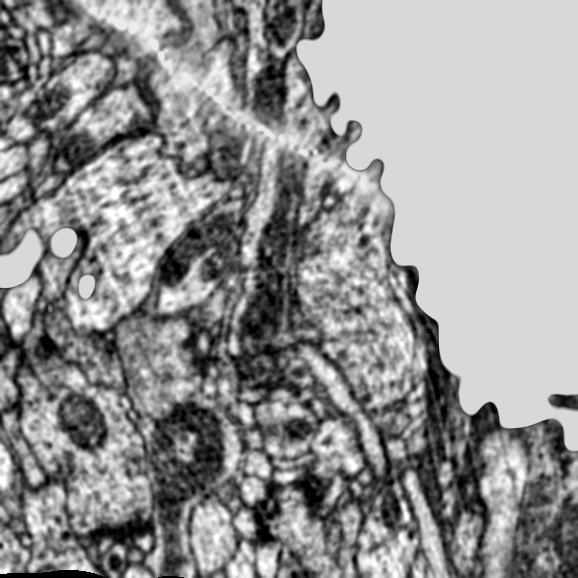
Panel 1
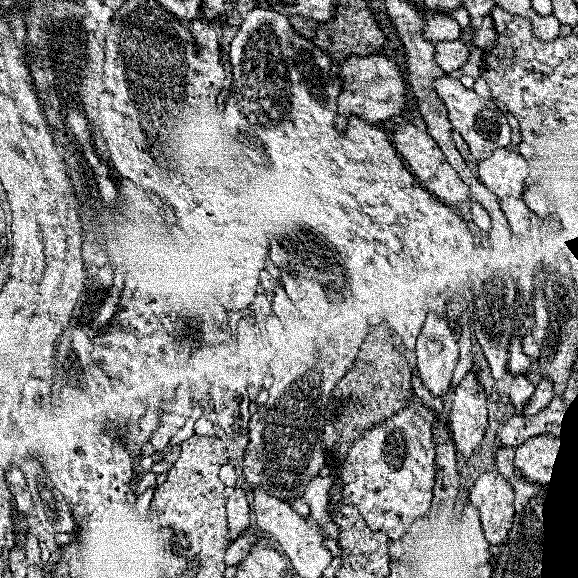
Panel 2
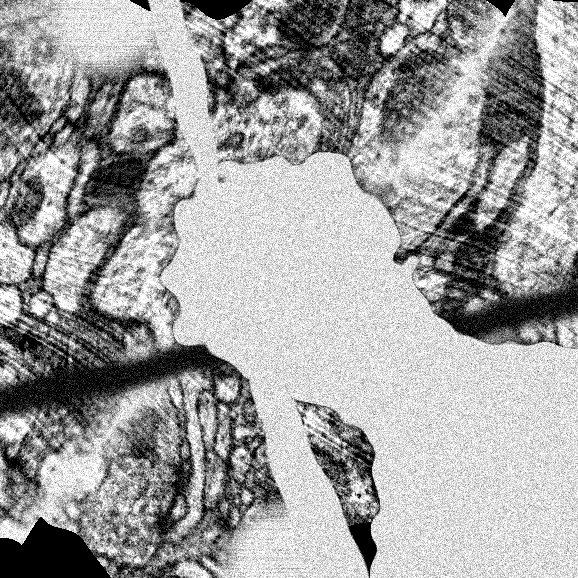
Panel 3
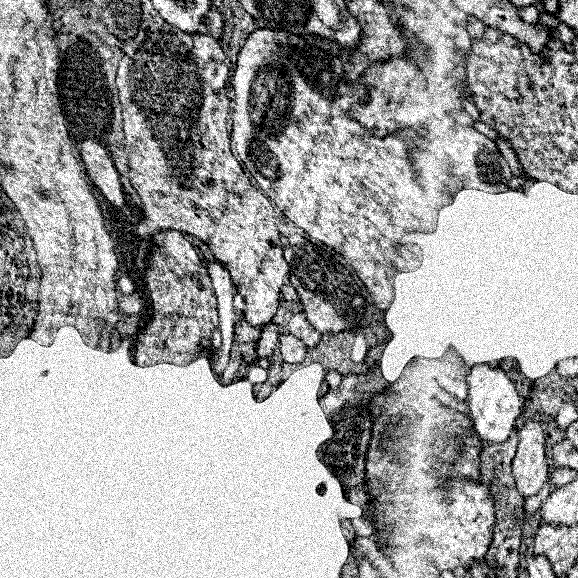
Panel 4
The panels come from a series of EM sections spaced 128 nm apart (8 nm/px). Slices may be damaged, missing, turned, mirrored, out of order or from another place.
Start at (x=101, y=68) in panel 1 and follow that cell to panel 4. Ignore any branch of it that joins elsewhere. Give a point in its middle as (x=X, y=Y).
(x=475, y=160)

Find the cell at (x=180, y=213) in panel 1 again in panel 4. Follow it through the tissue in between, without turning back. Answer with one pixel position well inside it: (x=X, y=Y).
(x=346, y=189)

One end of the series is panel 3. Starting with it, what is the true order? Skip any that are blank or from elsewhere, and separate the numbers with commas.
3, 4, 2, 1

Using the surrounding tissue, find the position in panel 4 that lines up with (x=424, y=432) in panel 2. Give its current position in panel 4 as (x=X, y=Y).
(x=479, y=470)

